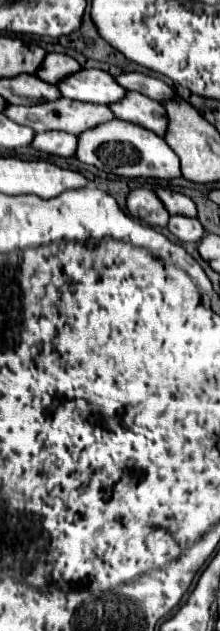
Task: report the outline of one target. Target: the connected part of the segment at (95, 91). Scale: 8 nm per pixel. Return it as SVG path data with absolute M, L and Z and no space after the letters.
M82 69L58 83L64 97L84 103L110 105L124 99L126 89L118 85L116 77L102 69Z

